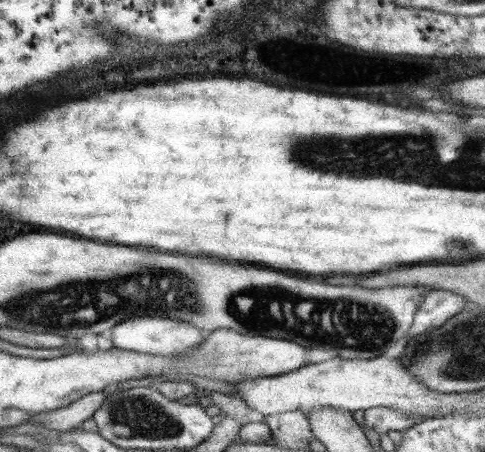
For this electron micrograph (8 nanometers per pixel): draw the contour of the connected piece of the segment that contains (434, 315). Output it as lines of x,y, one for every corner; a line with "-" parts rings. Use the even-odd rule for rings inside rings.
431,288
415,312
413,325
406,334
407,343
419,334
442,327
450,317
463,311
465,301
461,295

